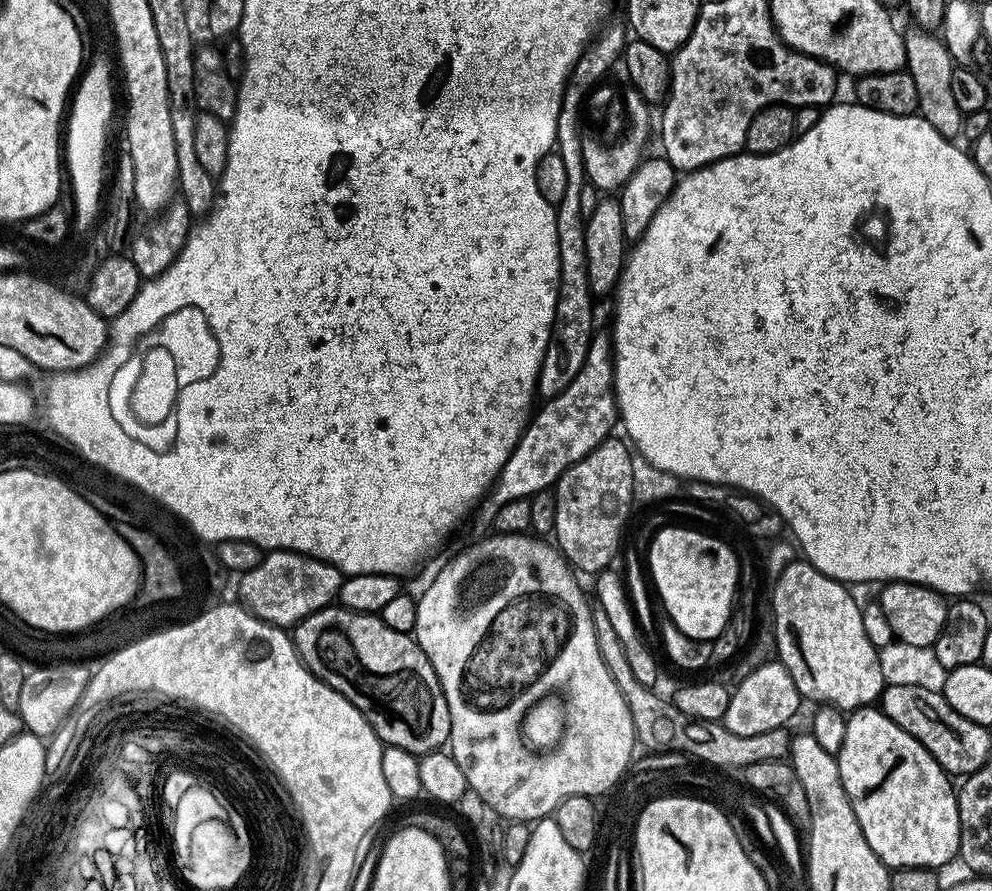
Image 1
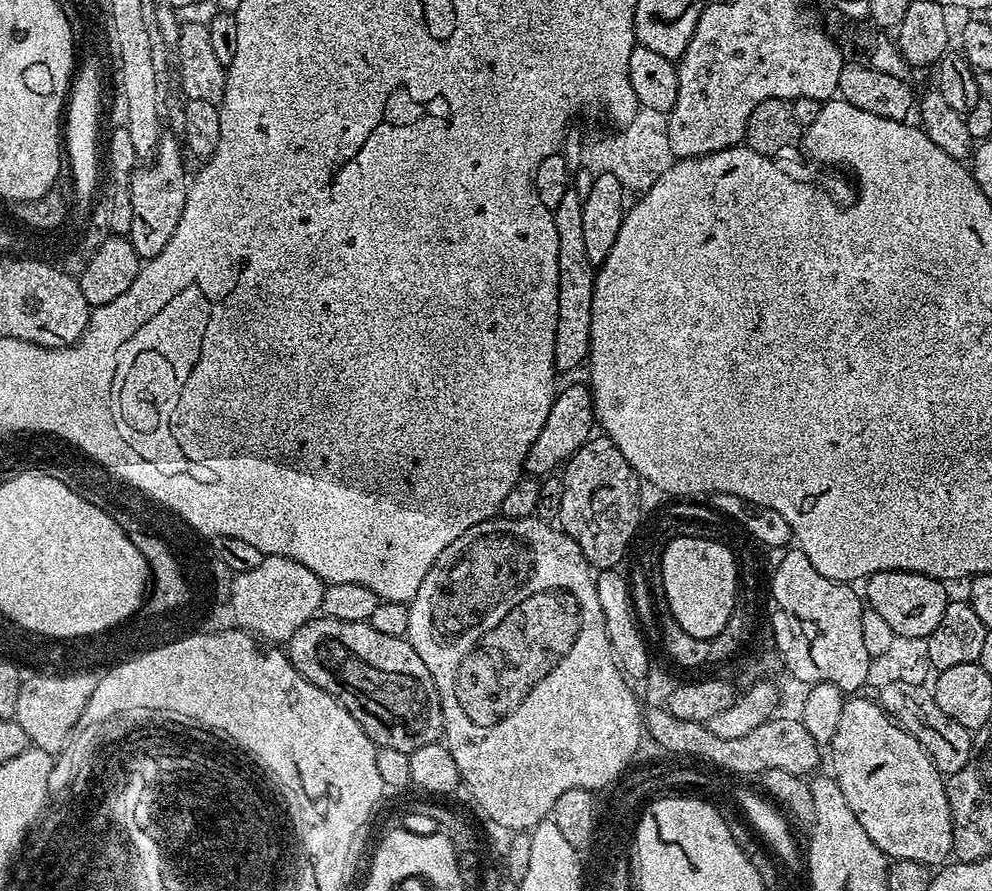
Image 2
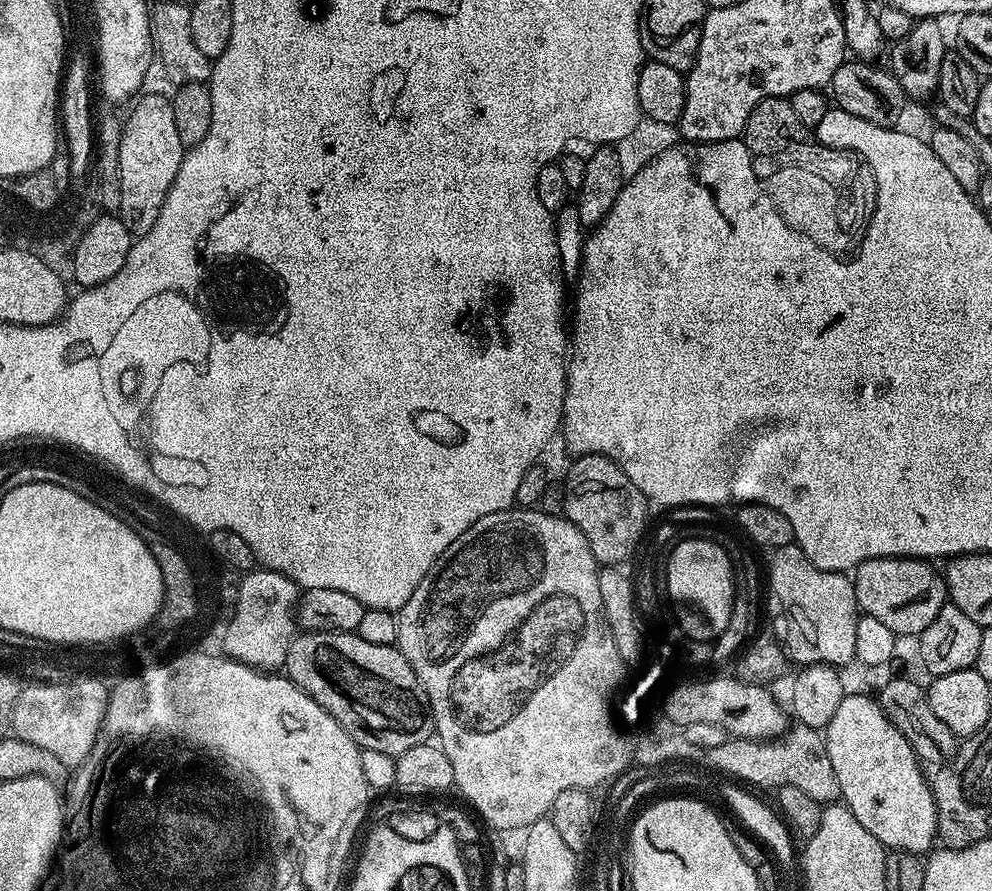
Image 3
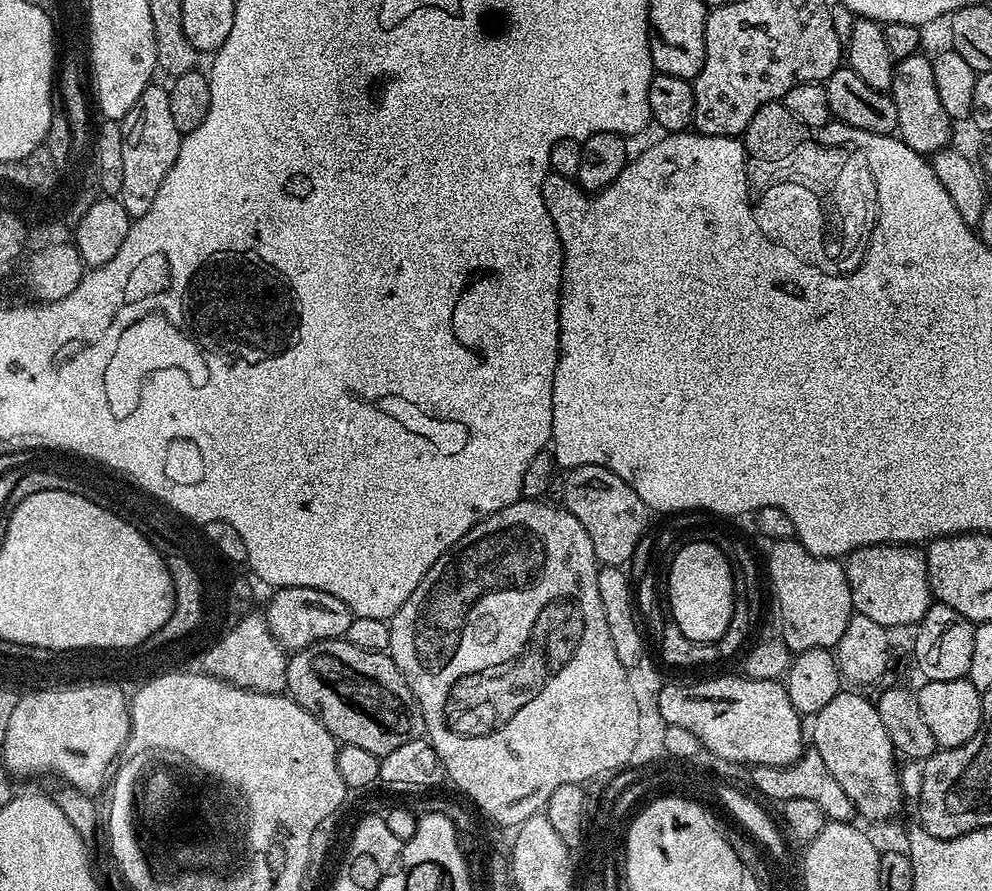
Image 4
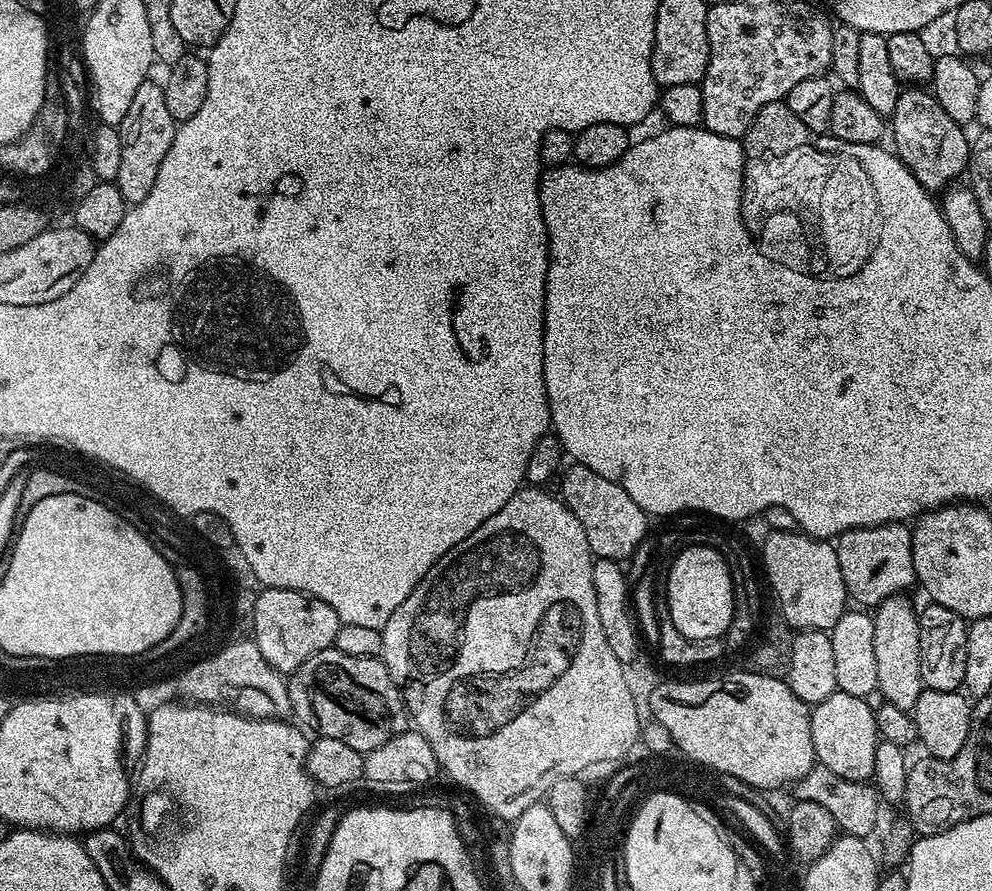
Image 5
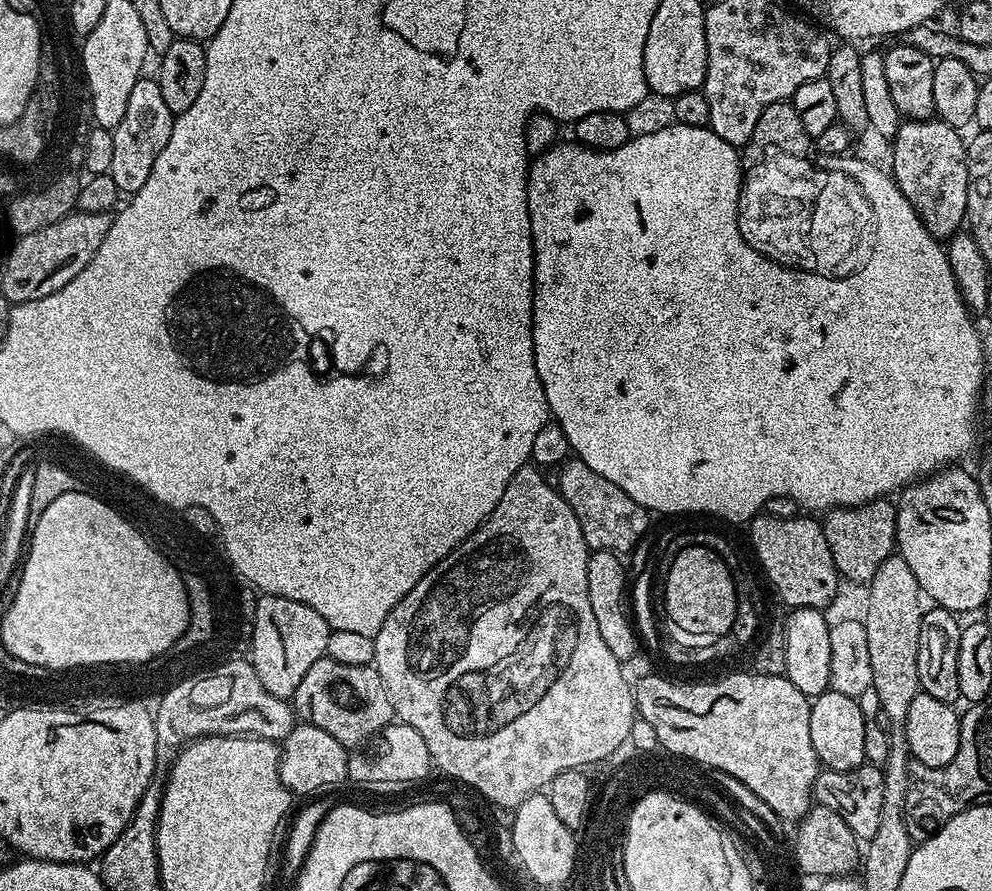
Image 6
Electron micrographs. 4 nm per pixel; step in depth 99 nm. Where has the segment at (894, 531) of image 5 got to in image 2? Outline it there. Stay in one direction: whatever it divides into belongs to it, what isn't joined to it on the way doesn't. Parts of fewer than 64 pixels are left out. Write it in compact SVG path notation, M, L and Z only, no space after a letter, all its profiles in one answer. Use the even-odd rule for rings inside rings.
M890 570L868 577L862 592L866 597L867 607L882 614L896 636L926 638L936 629L938 622L942 622L942 614L946 614L950 593L944 588L947 588L945 581L935 580L926 574Z

